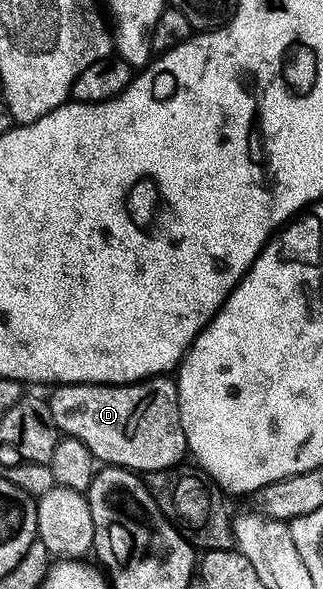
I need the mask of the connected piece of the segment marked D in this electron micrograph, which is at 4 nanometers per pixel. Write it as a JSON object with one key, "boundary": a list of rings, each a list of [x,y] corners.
{"boundary":[[[161,375],[159,377],[150,377],[143,381],[135,381],[132,385],[58,385],[51,390],[52,398],[47,398],[48,416],[53,425],[65,438],[73,437],[80,440],[82,444],[89,448],[92,456],[97,462],[103,463],[108,467],[119,467],[130,469],[140,475],[158,473],[161,471],[175,470],[175,465],[179,463],[188,453],[188,440],[182,431],[182,419],[180,418],[180,404],[178,403],[178,391],[176,390],[175,380],[171,376]]]}

